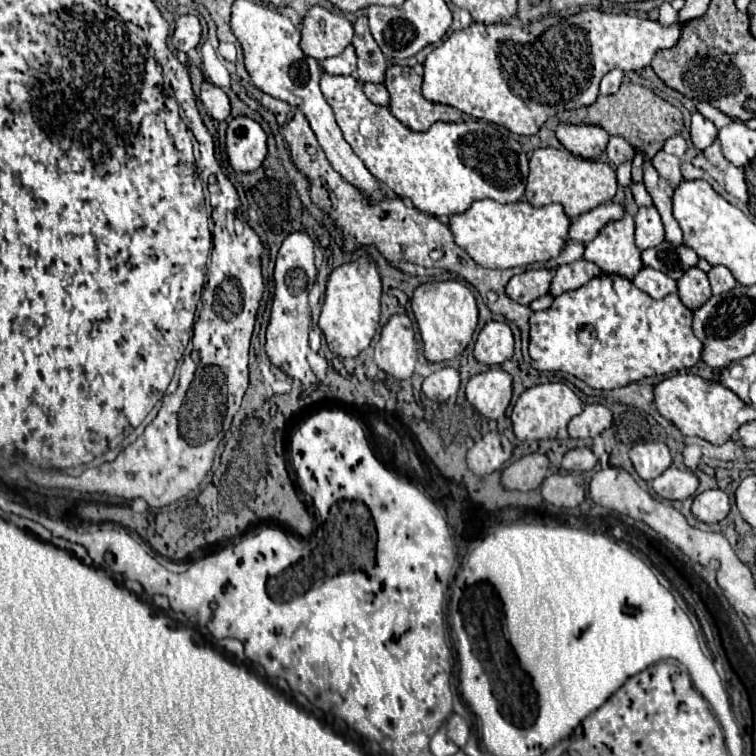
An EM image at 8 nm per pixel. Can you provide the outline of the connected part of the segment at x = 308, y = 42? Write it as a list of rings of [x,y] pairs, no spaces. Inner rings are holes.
[[[314,6],[306,12],[302,22],[302,50],[318,62],[338,56],[352,42],[352,22],[326,8]]]

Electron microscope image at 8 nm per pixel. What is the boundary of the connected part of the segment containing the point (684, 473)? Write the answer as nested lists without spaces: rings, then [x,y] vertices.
[[[670,466],[664,474],[652,480],[652,488],[658,496],[666,500],[684,500],[690,498],[698,488],[698,478],[690,470],[680,470],[676,466]]]

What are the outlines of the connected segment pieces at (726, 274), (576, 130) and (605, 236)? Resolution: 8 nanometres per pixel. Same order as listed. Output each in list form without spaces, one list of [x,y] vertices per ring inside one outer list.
[[[714,266],[708,272],[708,280],[710,280],[710,286],[712,286],[712,294],[722,294],[722,292],[728,292],[736,286],[732,272],[724,266]]]
[[[560,122],[556,128],[556,138],[560,144],[576,156],[586,160],[600,158],[606,150],[608,134],[594,124],[564,124]]]
[[[626,214],[618,222],[610,222],[602,232],[586,244],[584,256],[594,262],[604,274],[618,274],[628,280],[644,268],[640,260],[640,248],[634,242],[634,218]]]

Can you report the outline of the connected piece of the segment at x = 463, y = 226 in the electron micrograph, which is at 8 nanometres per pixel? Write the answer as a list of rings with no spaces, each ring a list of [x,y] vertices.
[[[478,200],[464,214],[450,218],[450,230],[460,248],[484,268],[516,268],[556,258],[568,244],[568,228],[572,218],[560,204],[534,208],[528,202],[498,204],[494,200]]]

